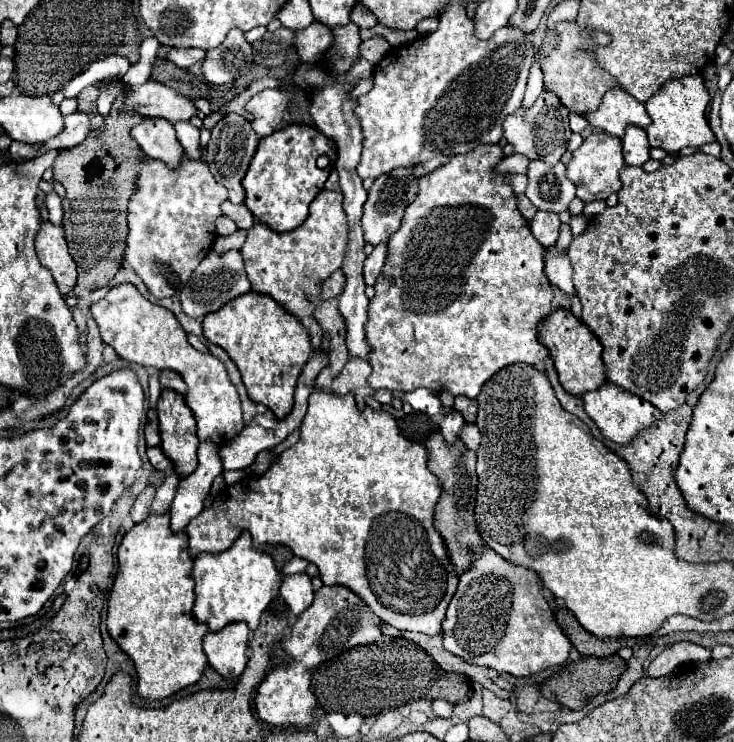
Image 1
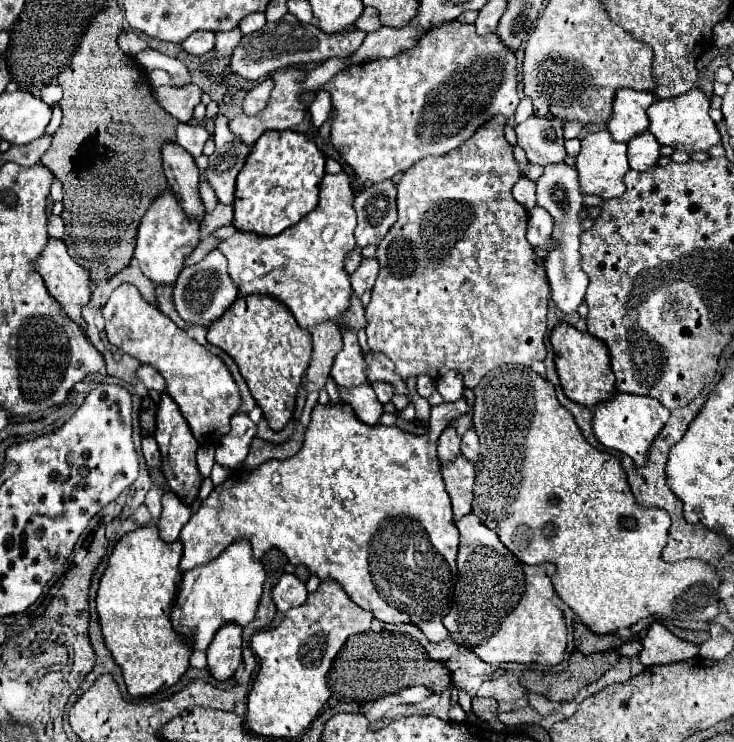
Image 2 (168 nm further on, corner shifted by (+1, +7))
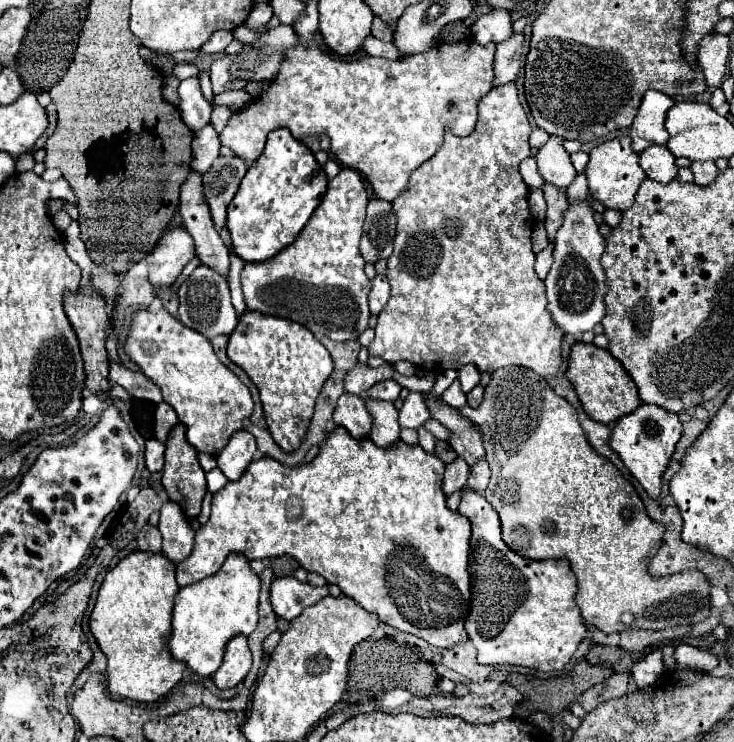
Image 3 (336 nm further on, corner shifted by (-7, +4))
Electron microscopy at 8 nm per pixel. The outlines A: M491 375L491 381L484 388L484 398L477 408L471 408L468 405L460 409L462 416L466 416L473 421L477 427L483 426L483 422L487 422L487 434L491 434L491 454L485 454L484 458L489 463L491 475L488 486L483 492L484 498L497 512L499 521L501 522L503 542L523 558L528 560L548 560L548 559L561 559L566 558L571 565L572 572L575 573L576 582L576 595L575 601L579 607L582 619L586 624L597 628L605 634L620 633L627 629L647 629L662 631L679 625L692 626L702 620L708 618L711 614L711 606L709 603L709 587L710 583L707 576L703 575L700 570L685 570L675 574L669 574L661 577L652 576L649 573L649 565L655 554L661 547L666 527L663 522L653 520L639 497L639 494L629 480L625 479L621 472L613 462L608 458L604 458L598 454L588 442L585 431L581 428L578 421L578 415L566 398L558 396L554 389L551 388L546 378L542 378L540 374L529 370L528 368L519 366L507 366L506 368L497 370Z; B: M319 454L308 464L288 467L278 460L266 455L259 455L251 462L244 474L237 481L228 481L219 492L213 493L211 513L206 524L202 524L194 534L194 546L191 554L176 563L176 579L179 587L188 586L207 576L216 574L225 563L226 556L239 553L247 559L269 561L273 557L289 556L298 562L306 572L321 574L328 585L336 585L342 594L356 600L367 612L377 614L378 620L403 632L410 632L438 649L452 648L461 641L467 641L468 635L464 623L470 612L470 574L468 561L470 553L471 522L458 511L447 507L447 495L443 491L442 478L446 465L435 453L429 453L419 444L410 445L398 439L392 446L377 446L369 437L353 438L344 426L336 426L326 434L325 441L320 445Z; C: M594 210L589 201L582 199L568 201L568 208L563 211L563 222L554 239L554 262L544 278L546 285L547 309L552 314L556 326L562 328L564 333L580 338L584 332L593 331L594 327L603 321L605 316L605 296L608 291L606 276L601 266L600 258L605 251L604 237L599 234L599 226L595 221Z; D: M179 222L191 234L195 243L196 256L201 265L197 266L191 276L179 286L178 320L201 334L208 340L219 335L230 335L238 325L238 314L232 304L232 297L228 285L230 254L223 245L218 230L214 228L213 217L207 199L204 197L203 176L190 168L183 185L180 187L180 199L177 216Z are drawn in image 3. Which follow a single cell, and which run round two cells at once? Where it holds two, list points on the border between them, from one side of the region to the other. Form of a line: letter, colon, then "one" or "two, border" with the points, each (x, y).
A: one
B: one
C: one
D: two, border (201, 263), (210, 266), (227, 277)

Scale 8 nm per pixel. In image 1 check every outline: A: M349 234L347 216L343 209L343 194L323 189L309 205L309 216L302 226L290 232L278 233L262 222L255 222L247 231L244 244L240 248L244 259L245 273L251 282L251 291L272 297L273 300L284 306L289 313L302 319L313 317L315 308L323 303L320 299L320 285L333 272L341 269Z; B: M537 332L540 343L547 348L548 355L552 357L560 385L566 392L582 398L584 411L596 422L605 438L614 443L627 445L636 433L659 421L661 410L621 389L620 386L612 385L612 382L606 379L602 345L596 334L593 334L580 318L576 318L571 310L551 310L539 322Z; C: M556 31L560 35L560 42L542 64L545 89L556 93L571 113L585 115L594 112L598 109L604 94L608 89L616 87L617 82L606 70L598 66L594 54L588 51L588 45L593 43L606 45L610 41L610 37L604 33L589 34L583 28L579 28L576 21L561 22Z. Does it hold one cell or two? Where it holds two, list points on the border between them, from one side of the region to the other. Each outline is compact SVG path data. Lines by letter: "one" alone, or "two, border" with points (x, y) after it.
A: one
B: two, border (606, 380), (594, 389), (587, 391), (581, 397)
C: one

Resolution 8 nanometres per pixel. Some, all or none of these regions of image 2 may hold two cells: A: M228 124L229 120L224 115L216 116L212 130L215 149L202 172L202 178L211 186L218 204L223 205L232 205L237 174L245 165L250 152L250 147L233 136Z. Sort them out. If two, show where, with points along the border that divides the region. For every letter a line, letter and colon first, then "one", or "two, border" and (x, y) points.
A: one

